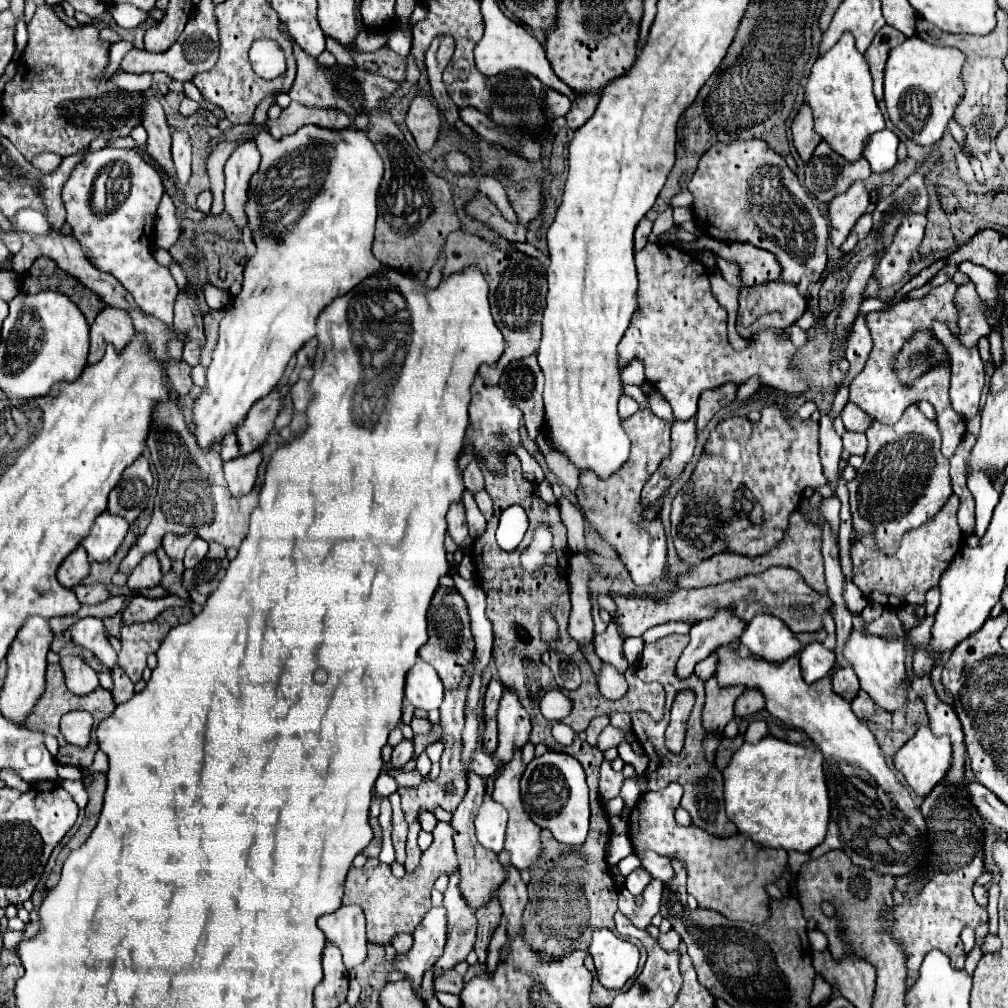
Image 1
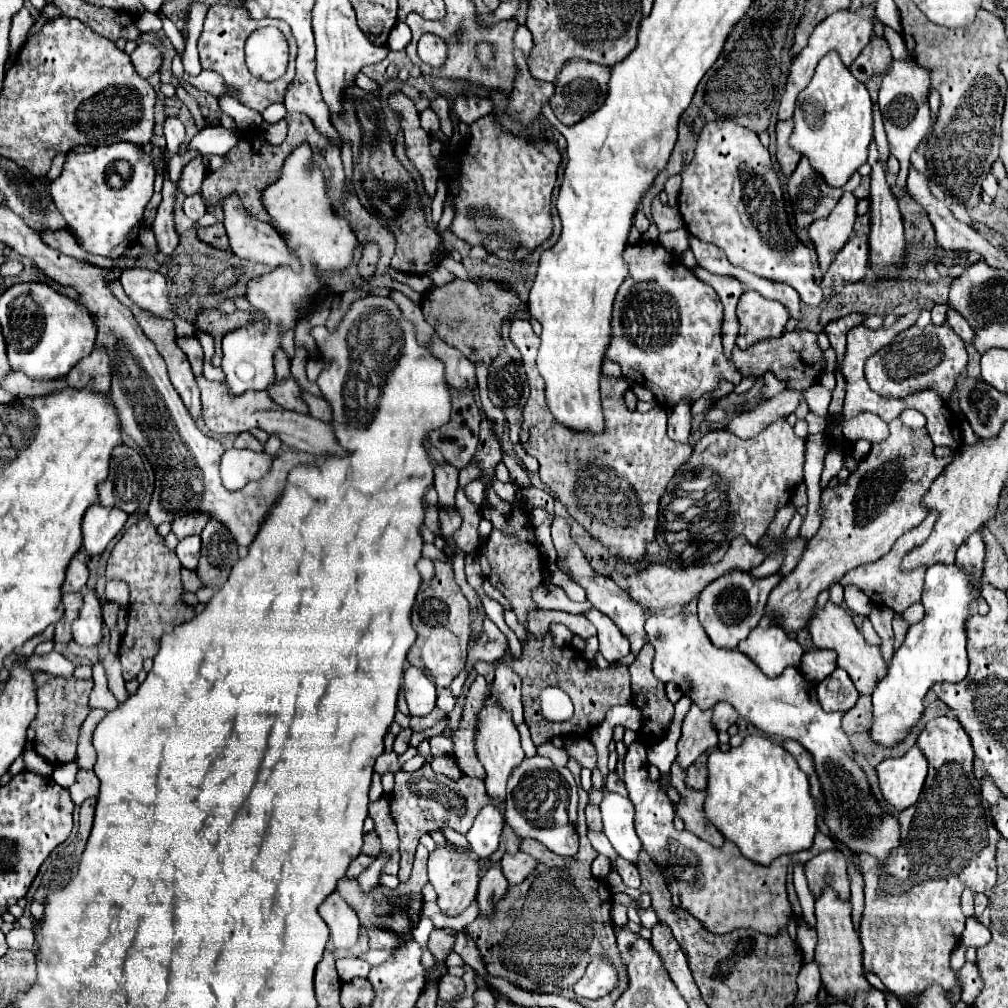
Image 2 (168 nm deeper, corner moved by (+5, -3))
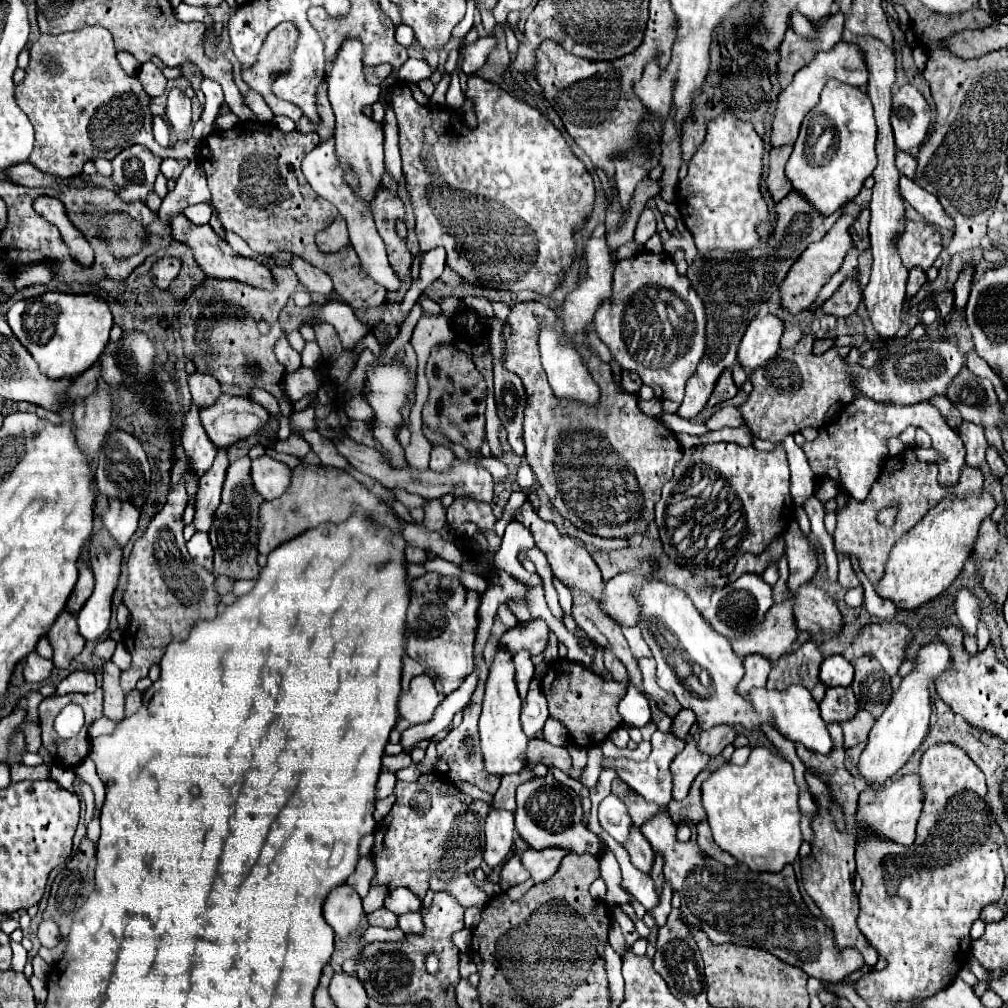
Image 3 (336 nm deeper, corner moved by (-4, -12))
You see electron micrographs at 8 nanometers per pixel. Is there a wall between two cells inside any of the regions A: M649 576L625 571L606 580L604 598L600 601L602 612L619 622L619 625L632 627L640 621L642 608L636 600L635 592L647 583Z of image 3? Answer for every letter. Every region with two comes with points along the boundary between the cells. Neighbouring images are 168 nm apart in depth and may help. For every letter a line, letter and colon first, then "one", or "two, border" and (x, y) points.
A: one

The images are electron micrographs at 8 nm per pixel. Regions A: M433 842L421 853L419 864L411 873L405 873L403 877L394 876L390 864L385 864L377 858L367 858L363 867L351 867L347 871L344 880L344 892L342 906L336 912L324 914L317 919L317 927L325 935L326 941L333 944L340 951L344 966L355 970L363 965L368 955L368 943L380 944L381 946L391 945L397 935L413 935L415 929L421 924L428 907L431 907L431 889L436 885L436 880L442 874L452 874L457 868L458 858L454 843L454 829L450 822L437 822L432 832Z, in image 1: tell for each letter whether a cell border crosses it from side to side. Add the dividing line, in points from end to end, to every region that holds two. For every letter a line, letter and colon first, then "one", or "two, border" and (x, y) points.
A: two, border (342, 905), (356, 904), (360, 908), (365, 919), (365, 936), (368, 942)

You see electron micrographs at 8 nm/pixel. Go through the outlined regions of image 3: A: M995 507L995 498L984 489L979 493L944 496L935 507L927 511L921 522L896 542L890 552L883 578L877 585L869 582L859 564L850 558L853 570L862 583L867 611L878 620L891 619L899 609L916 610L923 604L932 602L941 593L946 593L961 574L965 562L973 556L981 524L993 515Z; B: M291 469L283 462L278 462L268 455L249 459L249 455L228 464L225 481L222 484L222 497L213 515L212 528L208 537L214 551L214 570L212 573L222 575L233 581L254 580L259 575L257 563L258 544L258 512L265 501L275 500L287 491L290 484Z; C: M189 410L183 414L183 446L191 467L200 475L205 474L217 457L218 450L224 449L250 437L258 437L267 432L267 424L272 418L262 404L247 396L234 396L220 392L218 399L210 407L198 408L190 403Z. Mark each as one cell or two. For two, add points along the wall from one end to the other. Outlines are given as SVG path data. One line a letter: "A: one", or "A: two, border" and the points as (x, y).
A: two, border (875, 585), (875, 591), (880, 596), (890, 599), (899, 608)
B: two, border (251, 459), (249, 477), (252, 487), (266, 500)
C: two, border (200, 409), (199, 418), (202, 428), (206, 436), (219, 449)

